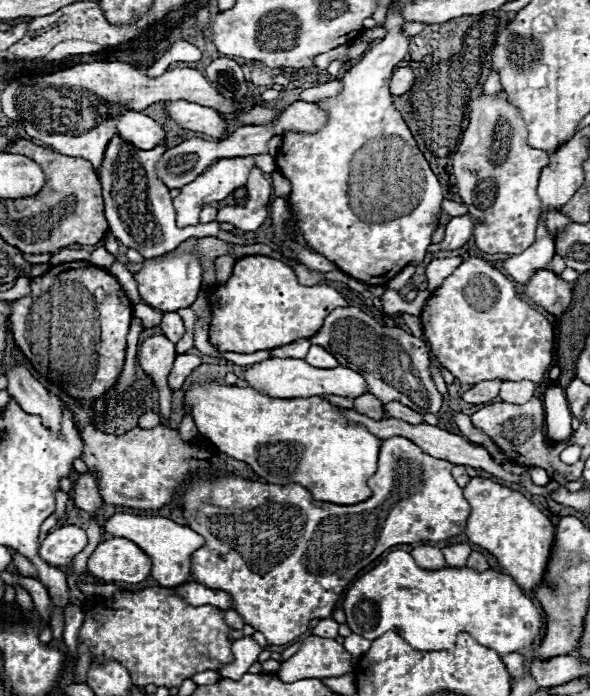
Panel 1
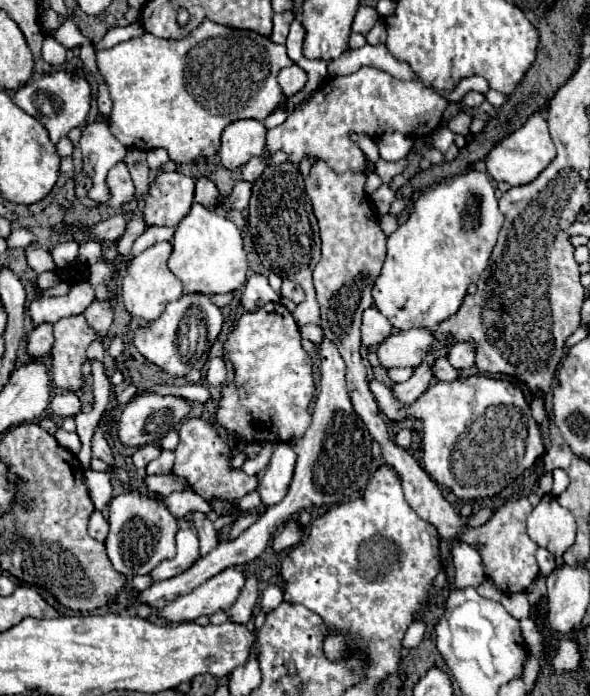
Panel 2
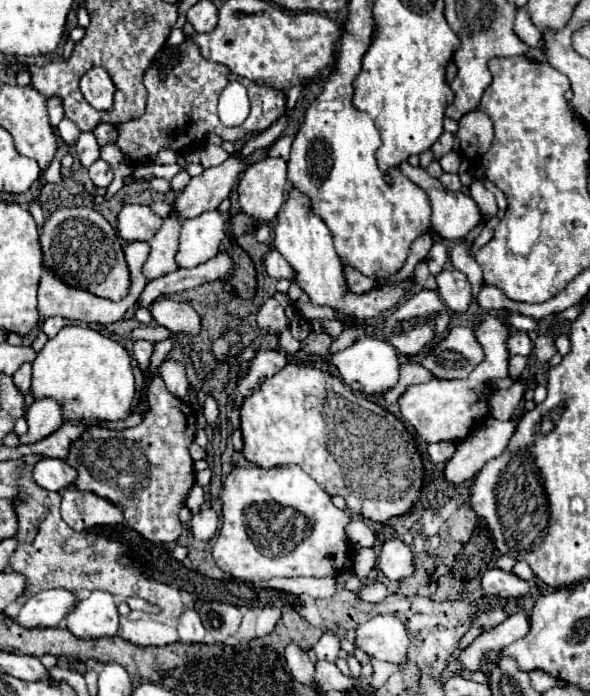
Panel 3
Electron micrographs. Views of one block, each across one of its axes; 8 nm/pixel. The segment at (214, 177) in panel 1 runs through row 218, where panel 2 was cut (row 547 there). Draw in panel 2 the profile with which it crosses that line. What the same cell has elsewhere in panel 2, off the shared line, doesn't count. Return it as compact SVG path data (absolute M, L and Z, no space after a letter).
M184 518L180 520L180 530L176 534L176 544L178 544L178 550L176 550L176 556L172 560L164 560L162 564L158 564L154 568L154 572L150 572L152 580L154 582L160 582L160 580L168 580L172 576L178 576L182 574L184 570L188 570L194 560L198 560L198 538L196 538L196 532L192 530L190 522L186 522Z

